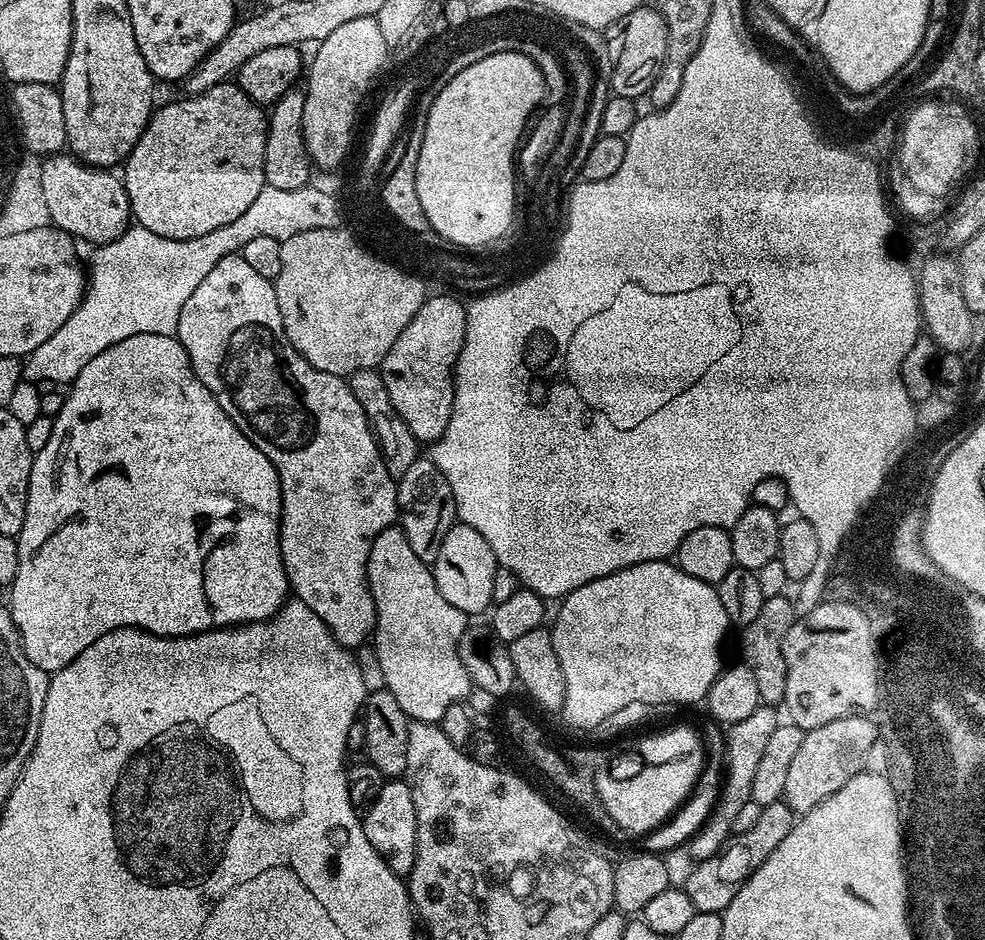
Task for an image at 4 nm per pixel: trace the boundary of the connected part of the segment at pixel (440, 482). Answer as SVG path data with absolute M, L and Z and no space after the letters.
M418 458L396 485L396 510L398 527L406 534L406 542L414 549L414 554L422 558L429 566L438 558L438 550L442 546L442 538L457 523L454 490L450 490L450 482L446 482L446 474L438 470L431 458Z

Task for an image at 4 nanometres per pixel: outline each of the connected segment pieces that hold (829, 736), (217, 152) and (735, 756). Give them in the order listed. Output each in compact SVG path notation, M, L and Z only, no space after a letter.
M868 714L838 718L834 722L826 722L826 726L807 729L802 746L790 766L790 774L786 777L784 803L790 806L792 812L803 814L842 790L850 778L865 771L866 754L874 745L876 735L877 722Z
M225 82L214 86L210 90L205 92L199 92L196 96L185 95L184 100L176 100L173 104L164 104L155 109L150 119L148 119L148 125L144 127L144 132L138 138L138 142L133 146L132 152L128 155L128 159L122 168L122 179L124 182L124 189L128 195L128 201L132 207L132 220L135 221L137 225L146 230L150 230L154 234L162 234L162 238L170 238L171 240L189 240L190 238L202 238L202 234L210 234L210 230L218 230L218 226L227 226L229 222L234 222L234 218L242 218L242 213L247 210L253 203L254 198L258 198L258 194L262 189L266 187L264 182L264 155L266 154L266 138L268 137L268 121L266 119L266 112L261 105L255 104L253 100L248 97L247 94L242 91L235 83Z
M761 706L754 710L754 714L750 714L750 718L742 718L742 722L727 729L724 741L724 783L720 785L720 796L708 815L708 821L692 835L692 839L686 845L686 851L693 856L693 861L699 862L711 856L719 856L733 835L734 817L752 798L754 774L758 770L762 754L766 751L770 734L774 734L776 729L778 723L776 711L775 707Z

